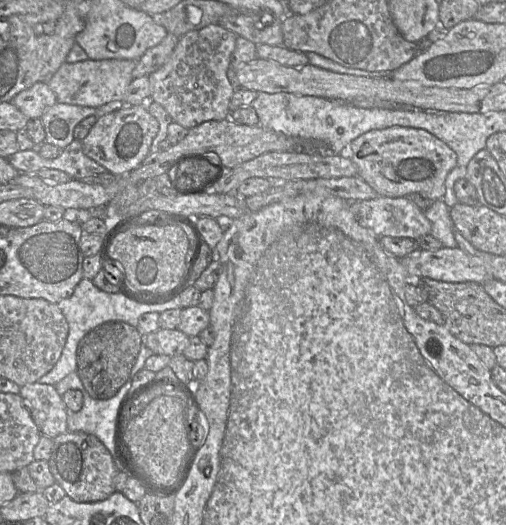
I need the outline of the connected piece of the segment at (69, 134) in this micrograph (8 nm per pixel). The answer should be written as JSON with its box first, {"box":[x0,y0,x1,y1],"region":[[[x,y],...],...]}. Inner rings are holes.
{"box":[40,101,126,149],"region":[[[122,101],[107,103],[98,108],[57,102],[40,117],[46,134],[45,142],[64,149],[74,140],[73,130],[80,121],[92,115],[98,118],[123,106],[126,105]]]}

